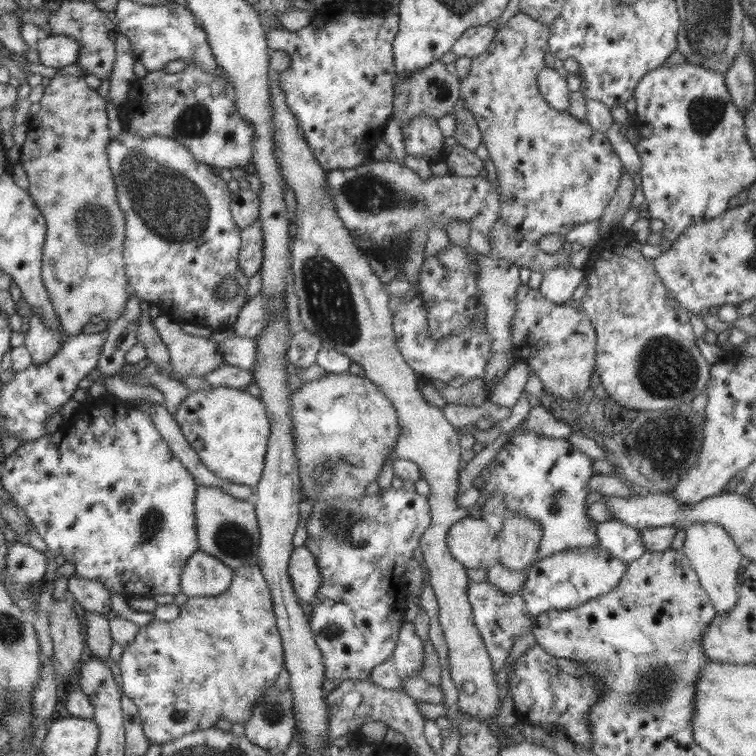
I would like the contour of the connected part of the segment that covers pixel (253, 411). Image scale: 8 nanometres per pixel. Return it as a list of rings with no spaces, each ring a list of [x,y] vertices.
[[[208,387],[191,392],[173,416],[200,460],[218,478],[248,488],[259,484],[272,426],[261,400],[236,388]]]

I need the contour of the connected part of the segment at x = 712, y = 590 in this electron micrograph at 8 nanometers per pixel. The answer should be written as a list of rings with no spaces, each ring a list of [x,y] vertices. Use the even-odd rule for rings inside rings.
[[[697,522],[685,526],[684,532],[686,537],[683,553],[698,575],[700,584],[709,596],[712,606],[717,614],[731,611],[738,600],[739,570],[742,568],[744,555],[738,550],[733,538],[719,524]]]

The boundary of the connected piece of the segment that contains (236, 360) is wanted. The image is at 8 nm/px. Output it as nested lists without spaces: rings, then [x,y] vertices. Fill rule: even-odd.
[[[234,334],[225,340],[220,340],[217,346],[229,366],[236,366],[246,371],[251,371],[254,368],[256,356],[258,356],[255,339]]]

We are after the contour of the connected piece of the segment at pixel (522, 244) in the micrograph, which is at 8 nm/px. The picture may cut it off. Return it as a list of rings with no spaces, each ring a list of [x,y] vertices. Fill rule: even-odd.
[[[502,217],[498,218],[491,228],[489,244],[494,254],[500,258],[516,266],[530,268],[532,271],[543,273],[544,270],[558,265],[570,265],[570,243],[563,244],[562,253],[548,254],[542,251],[538,244],[531,243],[522,235],[518,235],[514,228],[502,220]]]

